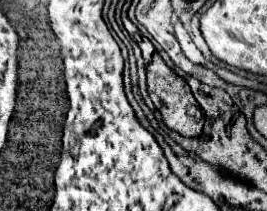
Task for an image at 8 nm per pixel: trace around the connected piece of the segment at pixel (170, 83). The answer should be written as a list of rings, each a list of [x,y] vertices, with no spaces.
[[[132,36],[144,50],[144,62],[146,62],[146,76],[148,76],[148,94],[154,102],[154,106],[158,108],[158,112],[162,114],[162,120],[164,124],[170,128],[170,130],[176,130],[178,134],[186,136],[186,138],[198,138],[202,134],[202,112],[198,112],[198,116],[192,116],[188,112],[188,108],[192,106],[198,106],[192,92],[190,92],[190,86],[186,86],[186,80],[180,78],[178,74],[174,74],[166,62],[158,56],[158,52],[154,50],[154,46],[144,38],[144,36]]]

